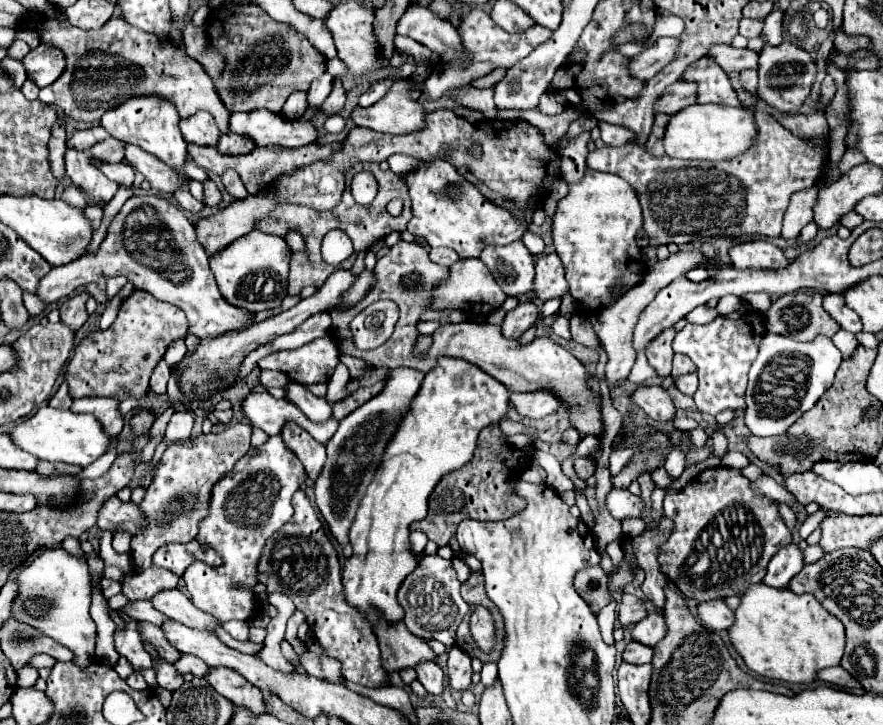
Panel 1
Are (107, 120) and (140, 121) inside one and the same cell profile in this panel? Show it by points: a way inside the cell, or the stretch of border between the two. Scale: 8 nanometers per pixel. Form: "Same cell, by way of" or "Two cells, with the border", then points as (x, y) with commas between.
Same cell, by way of (128, 112)

